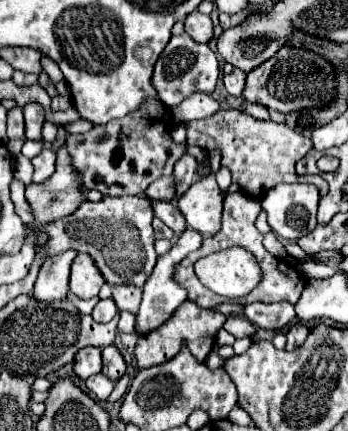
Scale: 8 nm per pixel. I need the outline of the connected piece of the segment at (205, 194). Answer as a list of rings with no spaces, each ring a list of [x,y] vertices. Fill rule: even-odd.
[[[208,173],[178,197],[178,209],[182,211],[188,227],[196,229],[204,237],[210,237],[220,231],[222,199],[224,193],[216,183],[214,173]]]

